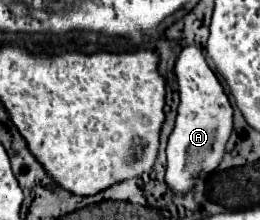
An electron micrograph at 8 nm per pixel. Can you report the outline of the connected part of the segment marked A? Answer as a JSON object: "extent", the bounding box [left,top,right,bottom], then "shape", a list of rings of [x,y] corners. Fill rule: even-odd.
{"extent":[166,46,232,192],"shape":[[[188,46],[180,52],[174,68],[180,92],[180,106],[176,126],[170,134],[166,154],[166,184],[174,192],[188,192],[195,186],[197,178],[205,178],[218,168],[224,156],[224,144],[232,132],[232,106],[224,94],[212,68],[206,64],[204,54],[196,46]]]}

